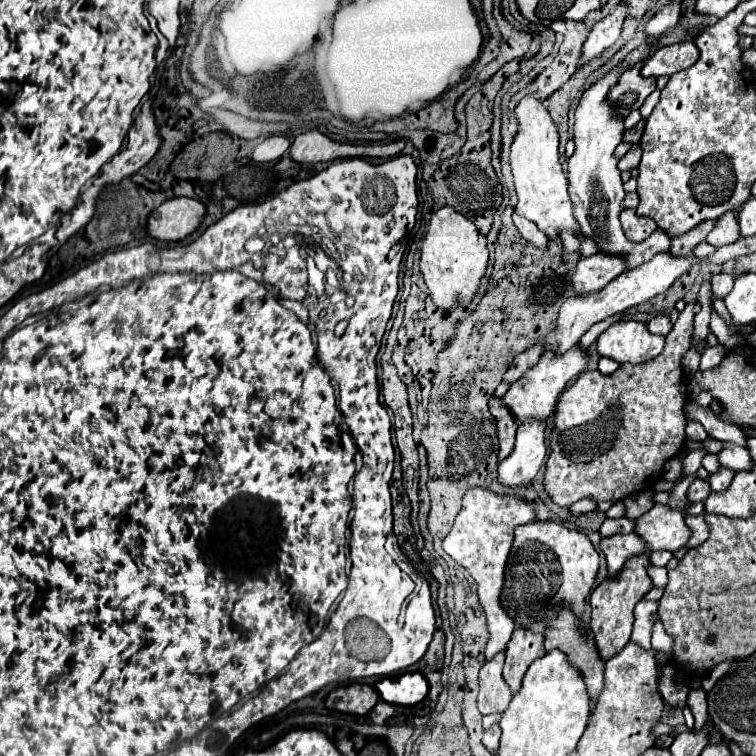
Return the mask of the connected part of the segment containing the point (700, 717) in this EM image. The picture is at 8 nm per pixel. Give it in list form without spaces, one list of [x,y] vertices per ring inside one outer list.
[[[703,688],[691,689],[687,698],[687,706],[691,709],[695,724],[695,731],[700,731],[708,721],[707,693]]]

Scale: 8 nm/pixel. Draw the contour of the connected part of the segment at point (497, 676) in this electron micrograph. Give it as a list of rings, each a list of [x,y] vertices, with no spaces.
[[[499,653],[481,667],[481,673],[479,673],[479,685],[481,685],[479,711],[483,715],[503,713],[513,697],[509,685],[503,681],[503,675],[501,675],[503,661],[505,661],[505,653]]]

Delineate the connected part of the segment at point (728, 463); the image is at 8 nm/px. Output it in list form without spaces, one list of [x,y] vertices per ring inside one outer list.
[[[725,443],[723,451],[719,453],[719,461],[723,467],[731,469],[733,471],[743,471],[743,469],[751,469],[753,465],[753,459],[749,455],[749,449],[747,447],[739,447],[739,445],[733,445],[733,443]]]

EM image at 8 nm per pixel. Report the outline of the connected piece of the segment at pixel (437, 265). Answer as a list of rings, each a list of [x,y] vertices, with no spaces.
[[[441,207],[433,213],[421,245],[421,273],[429,287],[429,295],[439,309],[471,303],[487,271],[487,263],[489,253],[485,247],[485,237],[469,219],[451,207]]]

